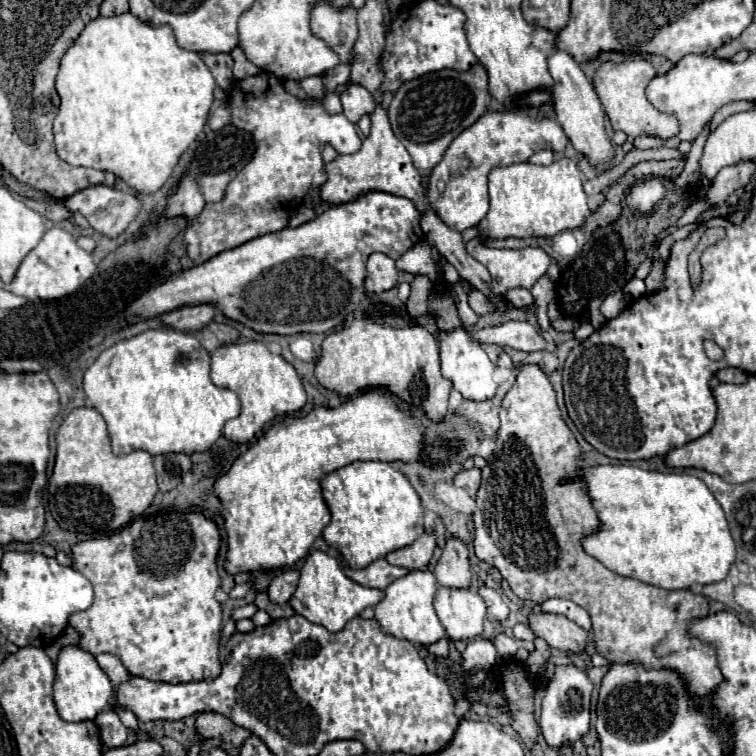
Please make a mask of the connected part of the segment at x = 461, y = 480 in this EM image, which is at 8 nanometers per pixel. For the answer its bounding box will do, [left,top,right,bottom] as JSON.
[454,468,480,498]

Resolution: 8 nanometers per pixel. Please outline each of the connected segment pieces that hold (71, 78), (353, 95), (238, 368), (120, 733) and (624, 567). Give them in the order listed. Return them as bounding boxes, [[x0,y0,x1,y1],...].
[[54,12,216,192],[340,84,376,124],[212,342,306,442],[96,710,128,748],[580,457,736,590]]

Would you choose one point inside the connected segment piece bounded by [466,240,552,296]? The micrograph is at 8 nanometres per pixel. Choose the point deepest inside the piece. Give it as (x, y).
(510, 268)

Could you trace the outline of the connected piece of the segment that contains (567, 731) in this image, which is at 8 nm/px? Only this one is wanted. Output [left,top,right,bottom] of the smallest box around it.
[539,664,592,748]

